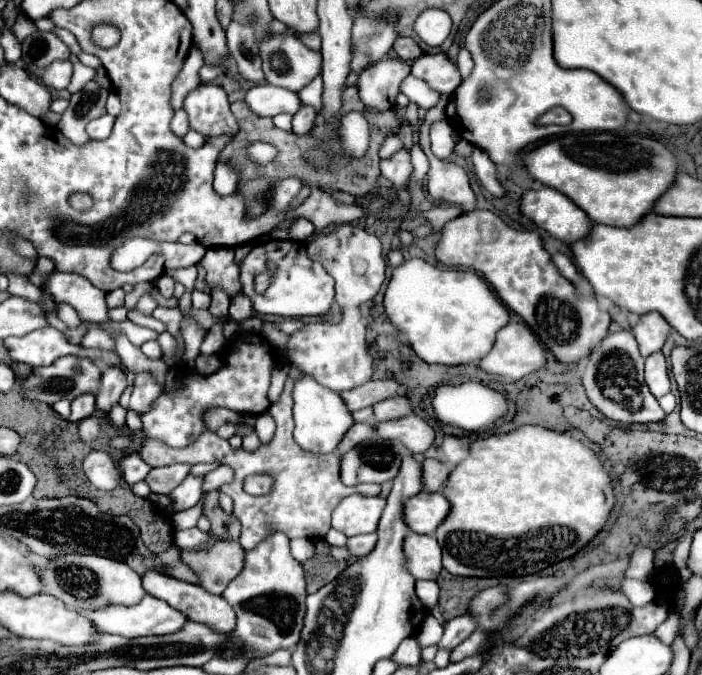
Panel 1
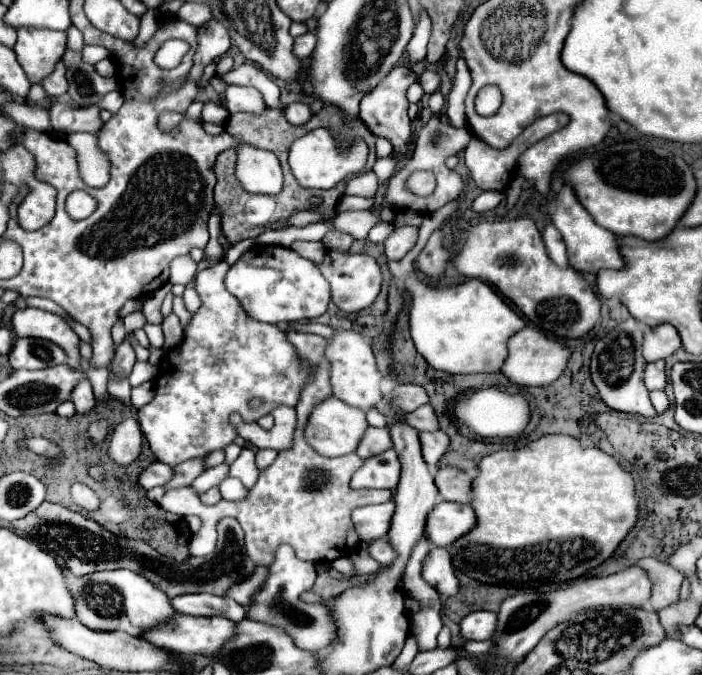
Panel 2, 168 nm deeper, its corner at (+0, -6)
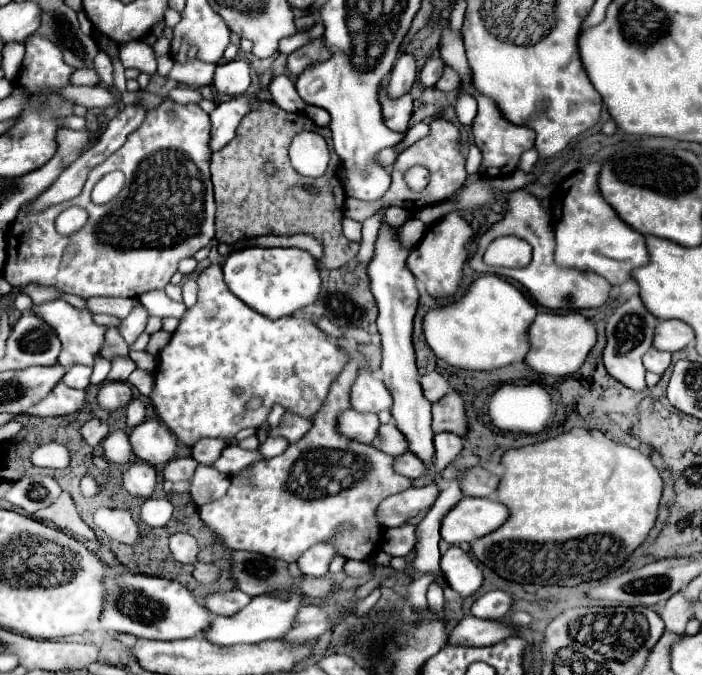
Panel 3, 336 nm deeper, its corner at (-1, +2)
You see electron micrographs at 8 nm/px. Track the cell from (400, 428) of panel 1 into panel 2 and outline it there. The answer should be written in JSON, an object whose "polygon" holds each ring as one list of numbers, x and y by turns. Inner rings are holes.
{"polygon":[[423,431,419,433,421,439,421,451,423,451,423,459,433,467,437,465,437,461,441,459,441,455,447,451,449,447,449,437,443,431]]}

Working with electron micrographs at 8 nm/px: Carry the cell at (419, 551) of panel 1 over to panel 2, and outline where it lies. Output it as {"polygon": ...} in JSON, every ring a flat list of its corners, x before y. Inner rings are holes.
{"polygon":[[431,545,431,551,427,553,427,559,423,561,423,579,427,579,427,583,431,583,435,591,439,591,439,595,457,593,459,581,453,573,453,565,451,565,451,557,447,549]]}

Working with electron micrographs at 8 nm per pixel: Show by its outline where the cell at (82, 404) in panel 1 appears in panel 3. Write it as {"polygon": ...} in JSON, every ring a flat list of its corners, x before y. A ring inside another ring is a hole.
{"polygon":[[76,363,76,365,66,367,62,381,72,389,86,389,90,385,90,375,92,375,92,367]]}

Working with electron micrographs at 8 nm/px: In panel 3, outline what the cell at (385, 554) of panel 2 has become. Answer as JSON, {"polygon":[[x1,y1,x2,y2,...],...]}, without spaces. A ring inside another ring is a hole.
{"polygon":[[402,525,396,529,386,529,382,551,386,551,392,557,406,557,408,553,414,551,414,543,416,543,416,525]]}

